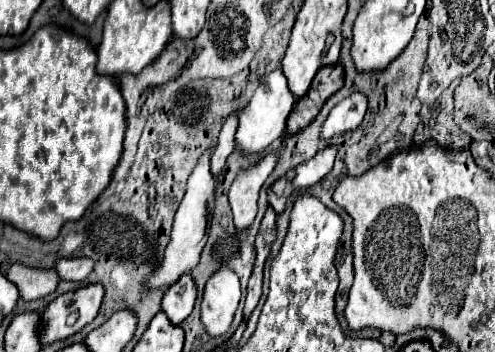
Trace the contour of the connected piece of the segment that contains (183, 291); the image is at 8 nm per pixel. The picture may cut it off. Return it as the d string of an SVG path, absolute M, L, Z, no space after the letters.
M189 274L181 276L177 284L169 286L163 296L163 312L173 324L181 324L193 310L195 304L195 284Z

